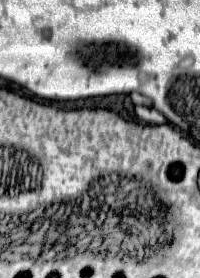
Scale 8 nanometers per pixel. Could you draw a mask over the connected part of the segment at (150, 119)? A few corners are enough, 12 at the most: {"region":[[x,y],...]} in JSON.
{"region":[[135,106],[135,116],[145,124],[165,124],[161,112]]}

